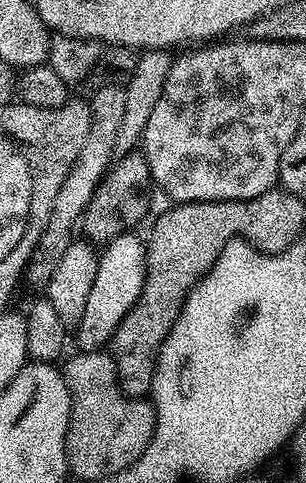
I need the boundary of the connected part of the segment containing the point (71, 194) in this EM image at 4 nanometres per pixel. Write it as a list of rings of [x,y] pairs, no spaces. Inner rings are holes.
[[[102,85],[98,92],[88,99],[90,104],[90,132],[88,141],[84,141],[84,149],[80,149],[80,157],[74,163],[74,167],[64,179],[64,185],[60,185],[60,193],[56,193],[56,205],[50,214],[48,225],[44,229],[36,248],[39,257],[31,258],[25,272],[24,279],[38,289],[45,288],[46,282],[52,277],[54,260],[61,257],[64,249],[72,242],[70,230],[79,226],[82,214],[86,212],[88,201],[92,201],[94,190],[98,188],[98,182],[106,176],[112,160],[115,158],[114,146],[116,135],[120,132],[120,123],[124,116],[125,87],[116,85]]]

